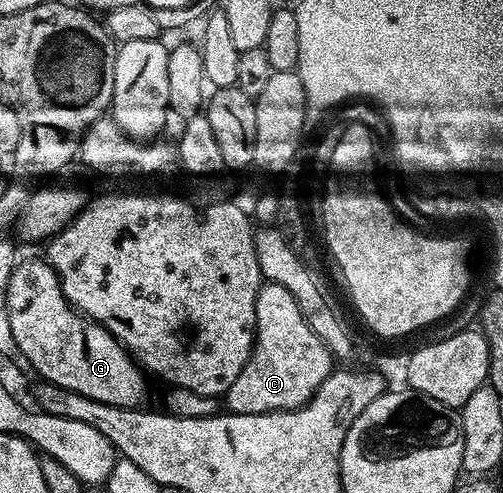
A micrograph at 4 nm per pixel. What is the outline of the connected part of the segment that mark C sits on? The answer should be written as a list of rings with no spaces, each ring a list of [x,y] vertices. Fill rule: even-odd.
[[[272,283],[262,284],[255,299],[255,323],[257,328],[253,339],[253,350],[243,367],[239,371],[239,379],[231,383],[231,387],[223,395],[231,413],[274,413],[277,409],[297,409],[306,405],[315,395],[315,391],[335,369],[335,358],[329,348],[322,343],[319,335],[311,331],[311,327],[303,319],[299,311],[299,303],[287,291],[287,287],[279,287]]]

